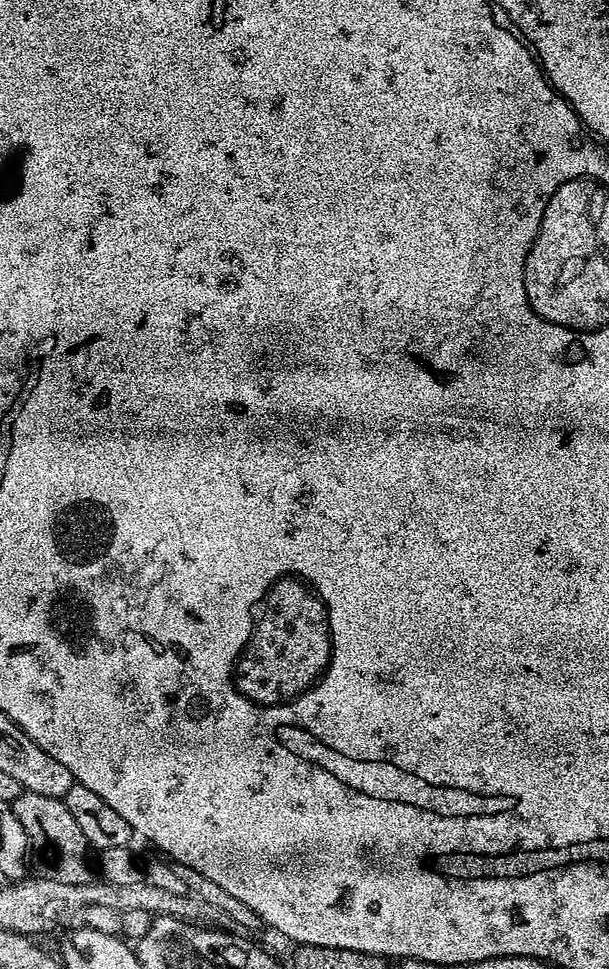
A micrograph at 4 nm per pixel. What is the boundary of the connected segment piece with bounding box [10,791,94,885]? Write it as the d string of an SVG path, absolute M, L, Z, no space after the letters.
M21 791L19 798L12 801L10 807L18 822L22 822L22 830L26 830L26 838L35 855L37 852L42 859L48 860L47 871L53 880L71 885L90 883L94 880L93 865L92 868L88 865L88 839L86 834L82 834L70 810L66 810L63 800L46 798L46 794Z

